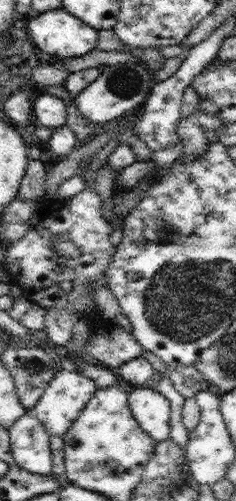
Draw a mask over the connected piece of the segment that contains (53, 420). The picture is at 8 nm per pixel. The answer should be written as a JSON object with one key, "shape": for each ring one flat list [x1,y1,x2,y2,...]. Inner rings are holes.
{"shape":[[65,365,64,368,55,372,48,388,46,388,31,412,38,417,38,420,44,425,49,435,63,438,97,390,96,384,90,377,82,374,75,367]]}

